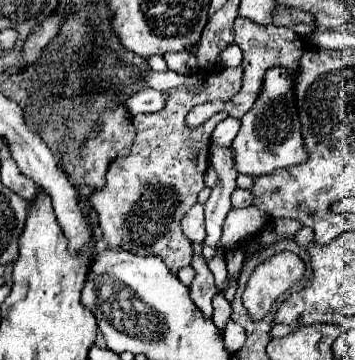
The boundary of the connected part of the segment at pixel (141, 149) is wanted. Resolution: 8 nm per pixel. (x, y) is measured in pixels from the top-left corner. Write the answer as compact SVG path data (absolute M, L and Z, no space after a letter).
M215 67L207 71L201 93L193 95L183 87L171 89L163 111L133 117L137 135L131 153L125 159L115 159L111 163L107 185L89 197L93 209L97 211L105 247L125 249L135 255L159 255L175 273L191 263L193 243L177 227L185 213L197 203L197 195L205 187L203 175L209 167L207 157L211 133L215 125L227 117L227 113L217 113L199 127L189 127L185 123L185 115L195 105L207 101L229 101L243 81L241 71L241 67Z

